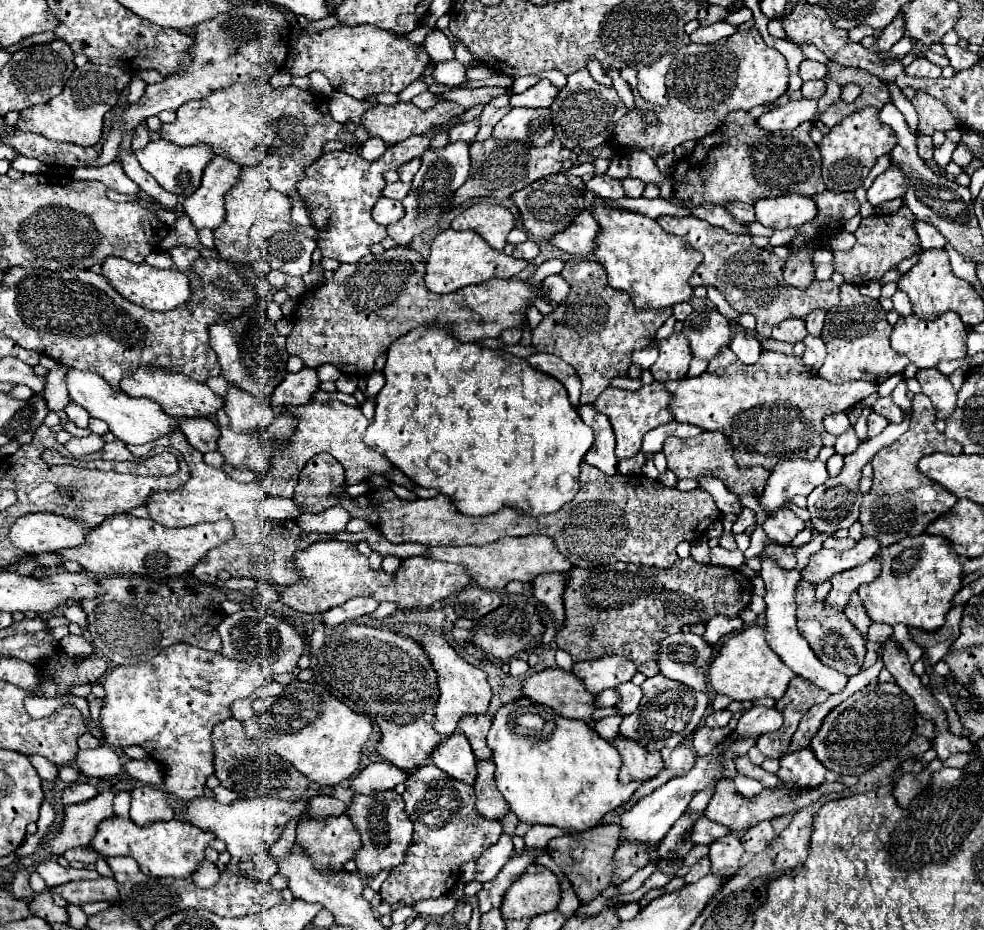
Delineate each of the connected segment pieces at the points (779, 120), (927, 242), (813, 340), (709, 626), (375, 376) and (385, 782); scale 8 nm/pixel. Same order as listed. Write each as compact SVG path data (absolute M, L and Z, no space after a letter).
M800 98L796 102L788 102L780 108L774 108L766 114L762 114L756 124L768 132L776 132L776 130L792 130L798 128L802 122L812 120L816 112L816 100L808 100L808 98Z
M916 220L914 228L916 228L918 236L920 236L922 250L928 250L928 248L944 248L944 246L946 246L944 236L940 236L940 232L936 232L936 228L932 228L930 224Z
M808 334L803 341L805 343L805 352L802 359L813 368L812 374L815 374L817 367L822 364L827 355L825 344L820 337L811 334Z
M716 616L712 620L706 622L706 632L704 632L704 640L714 646L722 636L730 634L730 632L738 632L744 626L744 622L740 618L728 618L728 616Z
M372 372L368 376L368 386L366 386L366 392L364 392L364 398L374 398L384 386L384 376L382 372Z
M376 762L366 766L354 780L352 780L352 792L354 794L372 794L380 790L392 790L396 784L404 782L408 778L408 772L396 768L388 762Z

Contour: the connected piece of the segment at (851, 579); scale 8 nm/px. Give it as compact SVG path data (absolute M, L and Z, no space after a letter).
M878 556L872 558L870 562L862 564L862 566L850 568L850 570L846 570L846 572L838 572L836 576L830 578L832 590L830 590L830 594L826 596L824 604L826 604L828 608L834 608L834 610L844 612L844 608L848 606L848 600L850 600L852 592L856 592L860 584L872 582L878 574L880 574L880 558L878 558Z

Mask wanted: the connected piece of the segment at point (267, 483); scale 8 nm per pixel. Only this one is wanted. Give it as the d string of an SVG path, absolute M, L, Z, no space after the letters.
M330 400L328 404L320 404L320 402L308 402L304 406L290 406L288 412L292 412L298 418L298 428L294 432L294 436L288 440L286 450L276 452L274 460L272 460L272 470L266 474L266 478L262 480L264 492L270 496L282 496L282 498L292 498L296 480L300 470L304 468L304 464L320 454L320 452L328 452L332 454L346 470L346 486L352 484L360 484L366 482L372 474L388 474L392 472L392 464L388 458L380 456L378 452L372 452L368 446L364 446L362 442L362 434L364 430L370 426L370 420L362 414L360 408L342 404L338 400Z

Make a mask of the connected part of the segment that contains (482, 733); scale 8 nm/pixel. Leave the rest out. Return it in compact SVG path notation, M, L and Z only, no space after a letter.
M480 714L480 716L464 716L460 720L460 730L466 734L474 756L478 760L490 760L492 758L492 748L488 748L486 744L486 734L490 730L490 716L488 714Z

